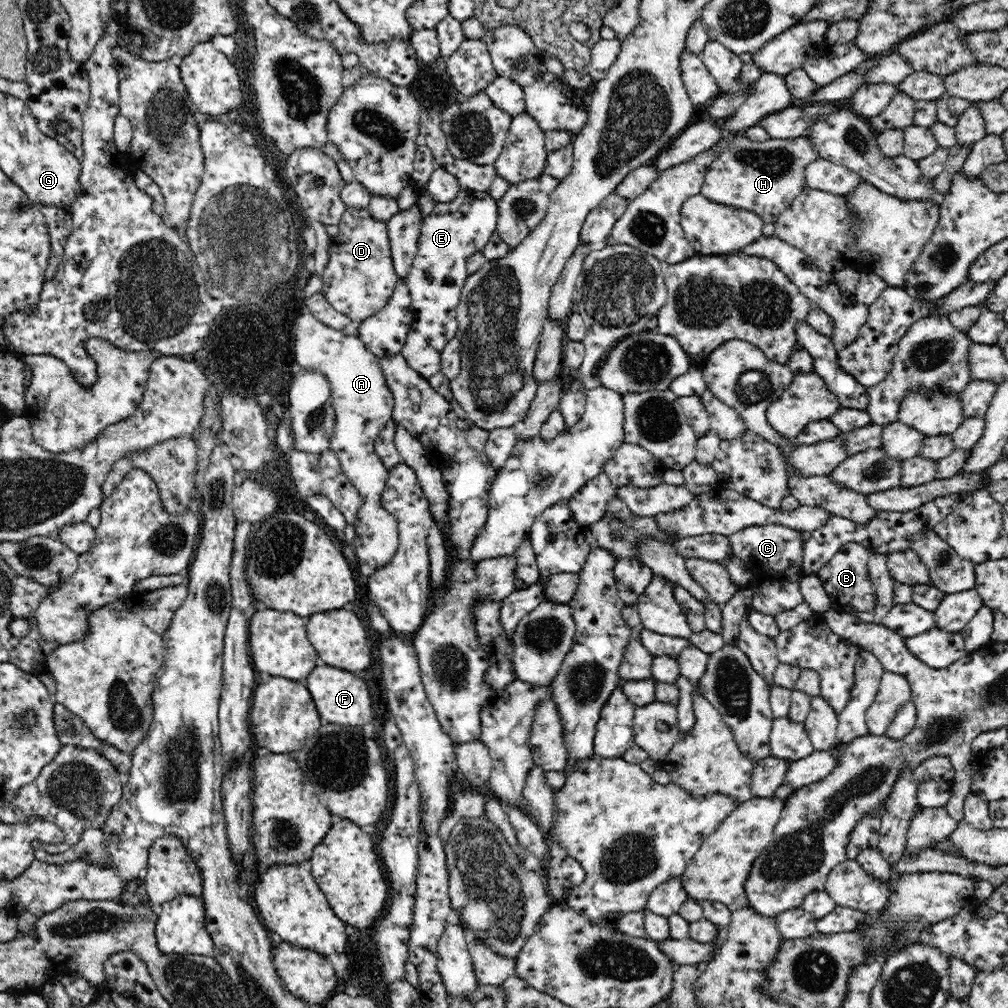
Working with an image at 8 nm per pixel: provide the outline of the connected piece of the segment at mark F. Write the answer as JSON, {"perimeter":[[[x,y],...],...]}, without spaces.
{"perimeter":[[[318,662],[304,680],[308,680],[306,685],[323,723],[363,727],[372,720],[372,702],[368,688],[364,684],[364,679],[356,677],[353,672]]]}

